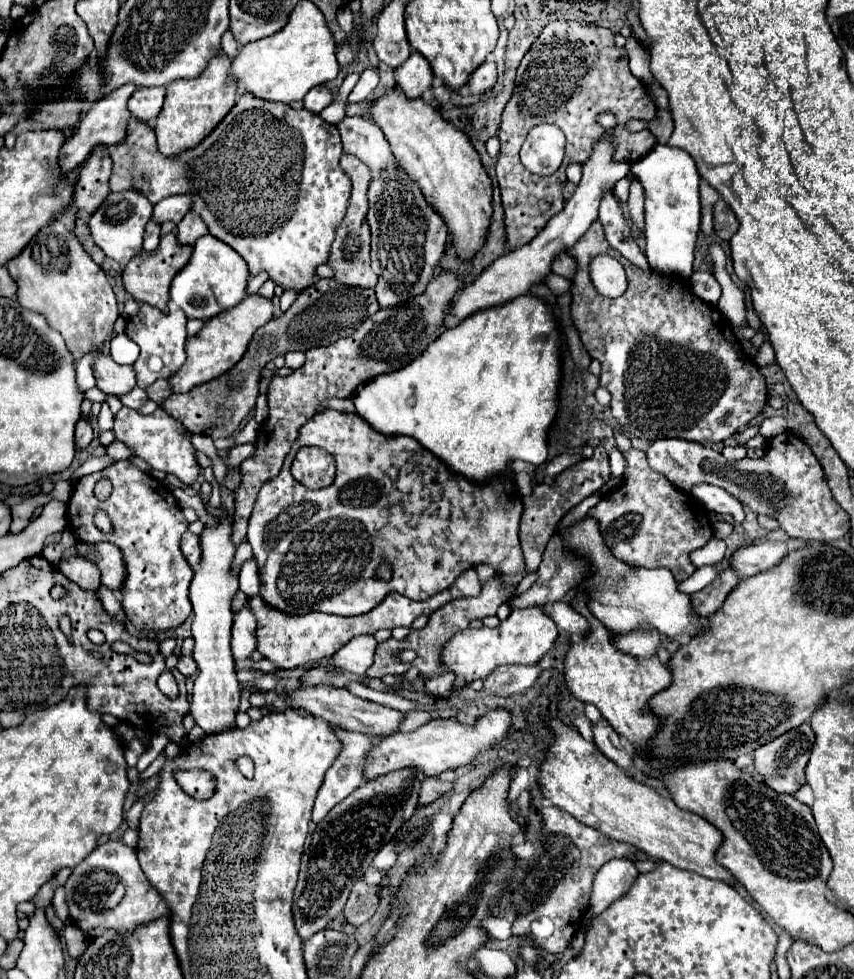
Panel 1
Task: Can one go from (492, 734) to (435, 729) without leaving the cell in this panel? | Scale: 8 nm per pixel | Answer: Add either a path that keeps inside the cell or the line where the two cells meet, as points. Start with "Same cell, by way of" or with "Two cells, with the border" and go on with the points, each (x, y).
Same cell, by way of (464, 738)

